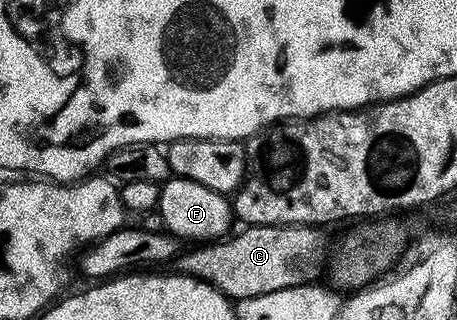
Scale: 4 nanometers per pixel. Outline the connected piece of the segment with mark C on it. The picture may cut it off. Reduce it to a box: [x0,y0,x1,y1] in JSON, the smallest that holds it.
[176,225,328,303]

